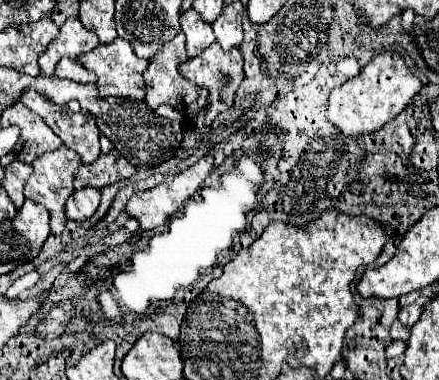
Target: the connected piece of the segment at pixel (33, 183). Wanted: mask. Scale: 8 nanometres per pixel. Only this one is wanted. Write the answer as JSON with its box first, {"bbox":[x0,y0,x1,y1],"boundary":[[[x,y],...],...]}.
{"bbox":[24,147,80,235],"boundary":[[[62,147],[58,151],[44,153],[44,157],[36,159],[36,163],[32,163],[32,167],[34,167],[34,173],[26,181],[24,195],[26,195],[26,199],[32,199],[32,201],[44,205],[50,211],[50,229],[52,229],[52,235],[60,235],[64,231],[64,225],[66,225],[64,205],[66,205],[68,197],[74,193],[72,181],[74,181],[76,169],[80,167],[80,157],[76,157],[76,153],[72,153],[70,149]]]}

